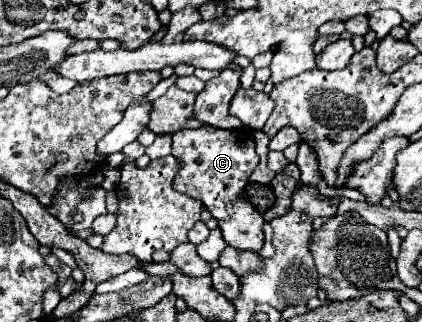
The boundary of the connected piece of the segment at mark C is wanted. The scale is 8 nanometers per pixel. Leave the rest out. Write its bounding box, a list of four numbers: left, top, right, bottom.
[173,126,263,250]

